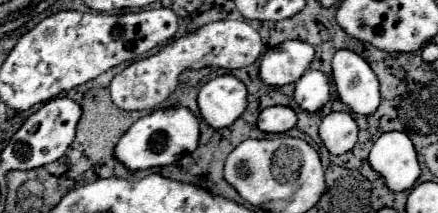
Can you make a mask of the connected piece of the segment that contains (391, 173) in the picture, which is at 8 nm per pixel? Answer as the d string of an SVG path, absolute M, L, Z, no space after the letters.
M402 131L382 133L368 157L392 191L412 189L420 177L420 163L410 137Z

